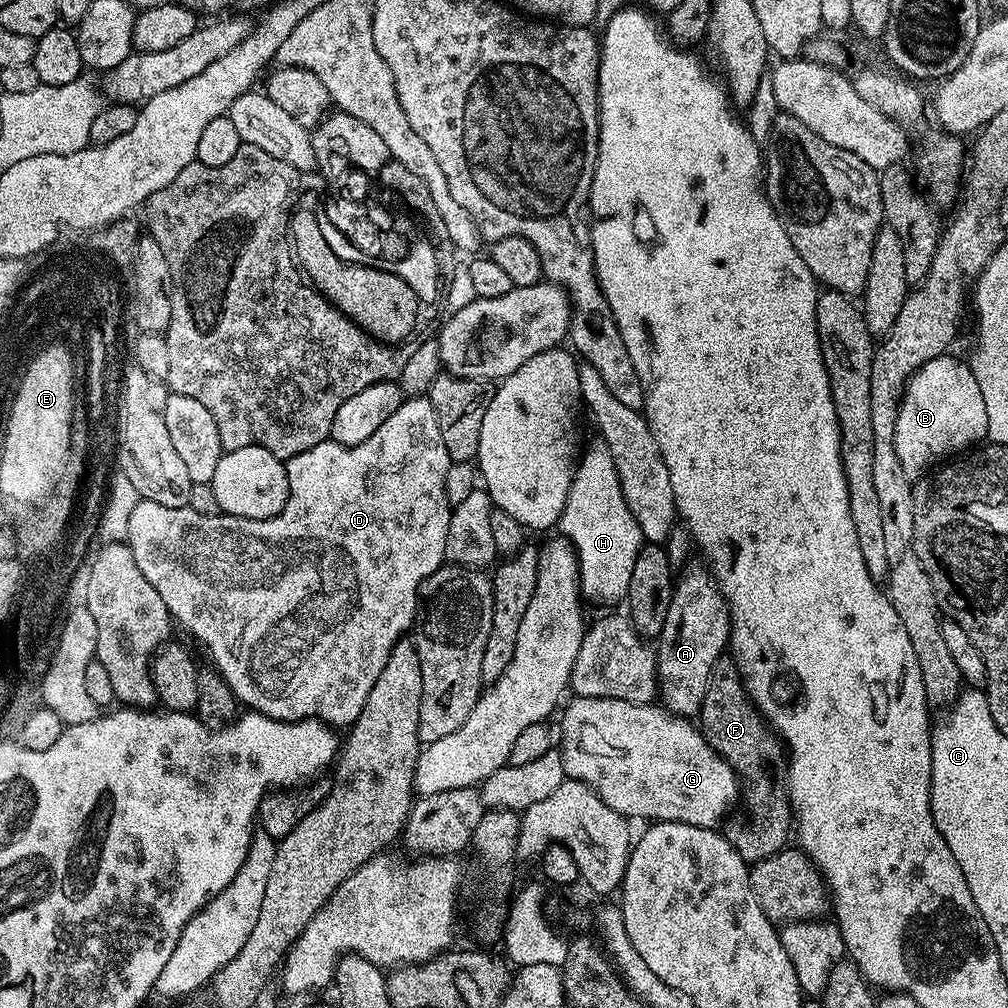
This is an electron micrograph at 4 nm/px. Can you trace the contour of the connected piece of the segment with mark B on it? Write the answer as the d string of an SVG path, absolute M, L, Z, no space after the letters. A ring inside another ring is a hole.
M945 354L926 362L914 373L904 390L896 423L898 458L909 478L914 482L921 479L926 470L948 458L943 456L951 452L963 453L979 445L987 435L986 402L982 390L978 390L971 367L965 361L963 364L952 354Z

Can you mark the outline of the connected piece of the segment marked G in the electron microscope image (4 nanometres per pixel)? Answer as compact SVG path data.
M576 696L568 705L563 705L560 716L560 732L558 728L558 751L562 762L564 763L564 775L569 780L581 780L584 784L589 784L598 794L598 798L602 798L602 802L606 802L606 806L610 806L610 810L614 810L619 816L625 818L633 818L637 816L643 822L659 822L661 820L669 820L670 822L682 822L690 826L698 826L699 828L716 828L719 820L728 812L728 807L732 803L737 803L738 797L741 795L742 788L738 783L738 773L735 772L727 764L723 758L712 749L706 742L706 738L700 733L699 727L691 719L682 716L673 716L666 708L657 706L655 703L635 704L634 702L622 702L614 698L582 698Z

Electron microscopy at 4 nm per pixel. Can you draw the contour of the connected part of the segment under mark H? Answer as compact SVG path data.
M596 438L588 449L583 449L576 465L576 473L560 515L559 531L572 543L576 552L576 562L580 567L580 591L585 601L593 600L596 604L616 604L627 597L630 590L630 574L634 574L634 562L642 547L642 537L638 530L638 522L634 522L634 514L626 506L622 494L620 479L614 470L610 458L610 450L604 441Z

